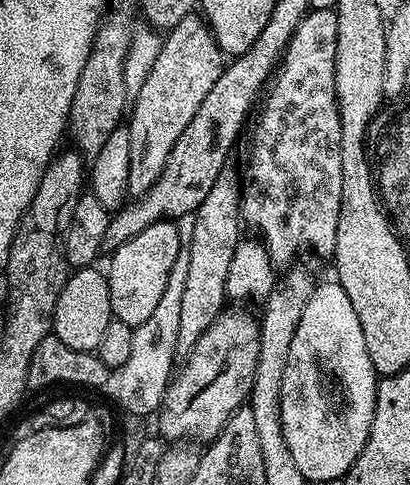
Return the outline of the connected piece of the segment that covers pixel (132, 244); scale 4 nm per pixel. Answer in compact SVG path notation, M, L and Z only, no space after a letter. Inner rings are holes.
M167 219L152 223L152 227L144 227L140 235L132 235L128 243L109 254L108 276L114 320L135 326L142 325L144 319L152 316L164 295L164 287L168 287L168 275L172 275L172 267L181 249L178 226Z

